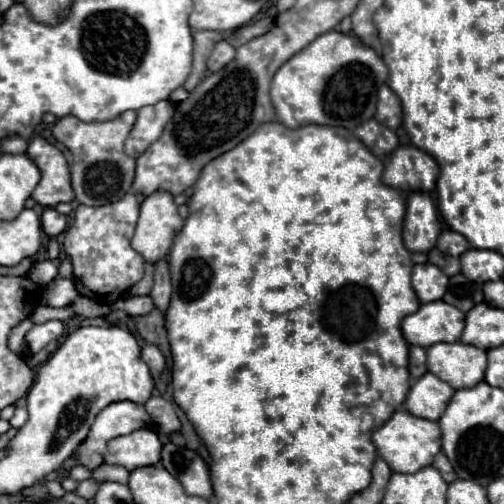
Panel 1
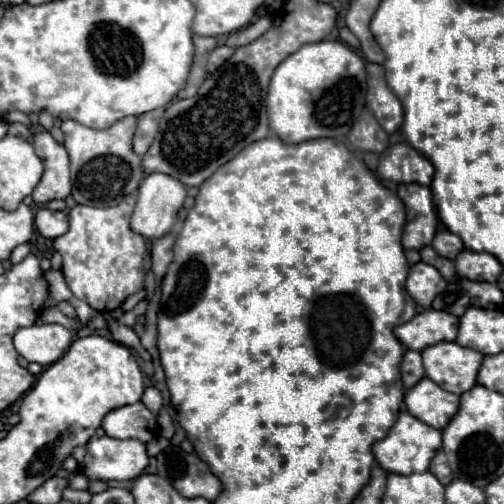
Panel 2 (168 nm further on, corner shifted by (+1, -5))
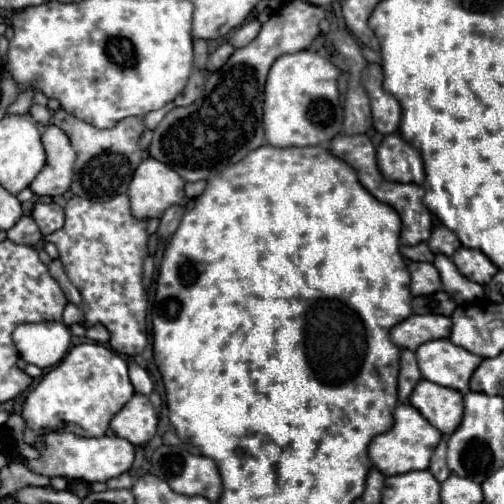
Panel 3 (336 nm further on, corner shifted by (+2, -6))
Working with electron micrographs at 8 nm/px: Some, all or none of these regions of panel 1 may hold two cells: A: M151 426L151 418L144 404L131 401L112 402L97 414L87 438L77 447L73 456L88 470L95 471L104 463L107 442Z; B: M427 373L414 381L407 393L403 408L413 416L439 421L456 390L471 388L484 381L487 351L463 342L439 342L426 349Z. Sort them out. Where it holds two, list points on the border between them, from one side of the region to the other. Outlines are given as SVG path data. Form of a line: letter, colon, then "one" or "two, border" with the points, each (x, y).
A: one
B: two, border (428, 371), (446, 381), (455, 390)

